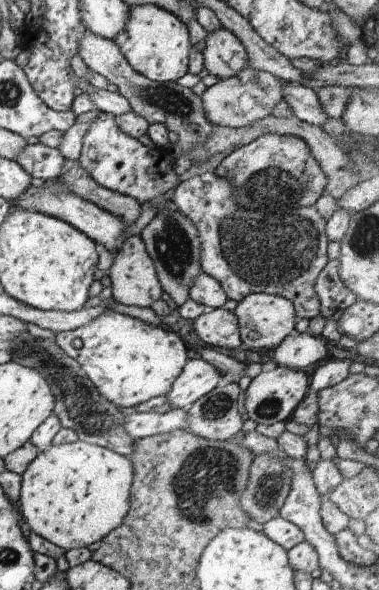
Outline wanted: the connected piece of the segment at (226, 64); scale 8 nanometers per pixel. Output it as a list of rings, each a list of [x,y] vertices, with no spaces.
[[[226,28],[208,33],[205,44],[203,64],[209,75],[224,80],[248,68],[246,48],[238,37]]]

